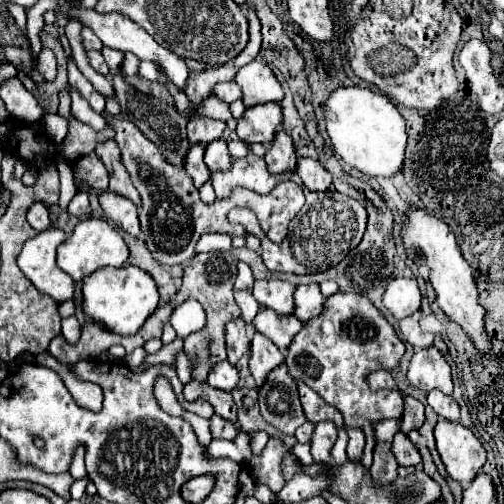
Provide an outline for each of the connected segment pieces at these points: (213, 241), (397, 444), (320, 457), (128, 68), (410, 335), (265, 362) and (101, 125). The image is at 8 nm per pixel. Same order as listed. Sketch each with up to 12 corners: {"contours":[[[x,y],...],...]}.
{"contours":[[[209,233],[197,241],[201,251],[227,251],[231,237]],[[397,433],[393,453],[403,467],[417,467],[421,455],[407,435]],[[331,421],[315,425],[311,455],[327,463],[337,441],[337,427]],[[125,52],[121,72],[137,75],[140,60],[133,53]],[[413,317],[401,321],[401,333],[415,349],[433,345]],[[265,335],[251,341],[249,367],[257,385],[279,367],[283,353]],[[69,85],[71,113],[95,131],[107,123],[89,107],[75,87]]]}

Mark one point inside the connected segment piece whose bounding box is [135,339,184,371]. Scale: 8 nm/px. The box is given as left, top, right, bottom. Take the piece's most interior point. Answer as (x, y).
(167, 354)

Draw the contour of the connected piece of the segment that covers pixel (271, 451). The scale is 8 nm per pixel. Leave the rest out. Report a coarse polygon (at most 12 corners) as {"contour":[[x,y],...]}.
{"contour":[[271,437],[249,461],[273,493],[285,485],[283,459],[291,449]]}

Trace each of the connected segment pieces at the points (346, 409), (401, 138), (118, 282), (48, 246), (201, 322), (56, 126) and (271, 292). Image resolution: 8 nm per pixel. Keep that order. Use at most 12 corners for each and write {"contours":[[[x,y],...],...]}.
{"contours":[[[359,293],[325,299],[285,363],[367,437],[403,415],[399,389],[371,391],[405,343]],[[385,95],[325,103],[335,153],[369,177],[401,171],[405,119]],[[135,267],[83,279],[83,311],[135,335],[159,305],[153,277]],[[51,227],[23,245],[23,275],[57,303],[75,281],[57,267],[69,235]],[[189,299],[171,315],[177,337],[207,325],[199,301]],[[46,113],[43,128],[49,139],[60,144],[68,123],[59,114]],[[255,281],[253,295],[261,307],[279,315],[295,309],[289,281]]]}

